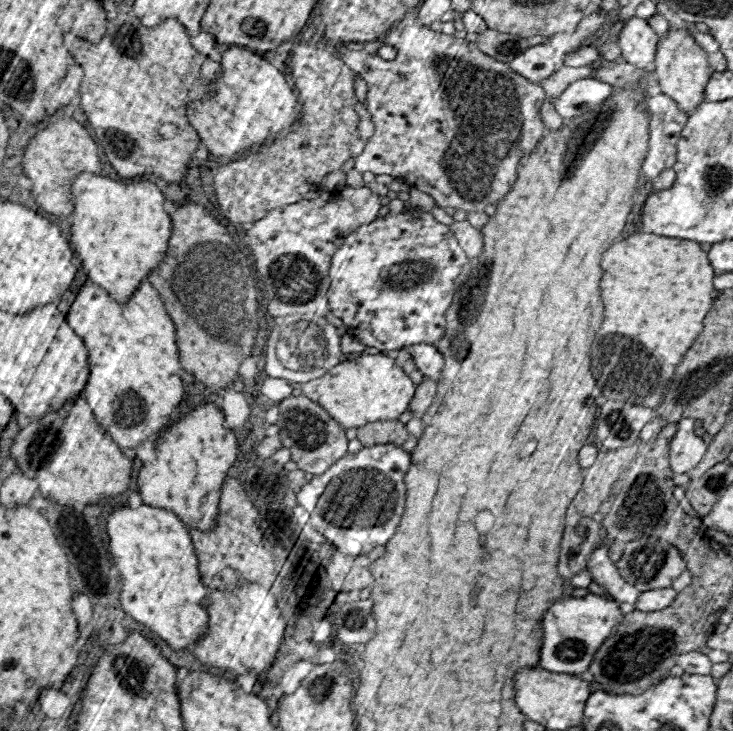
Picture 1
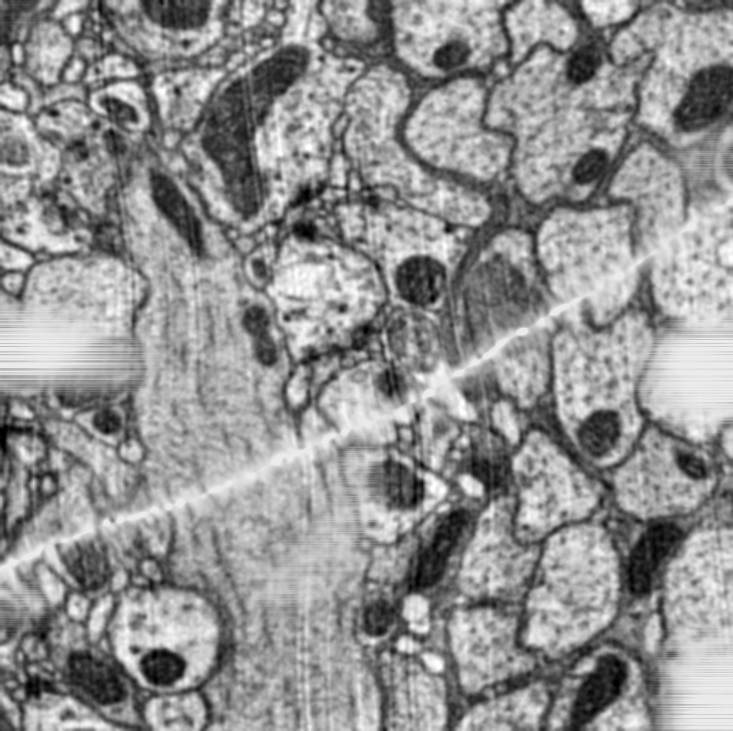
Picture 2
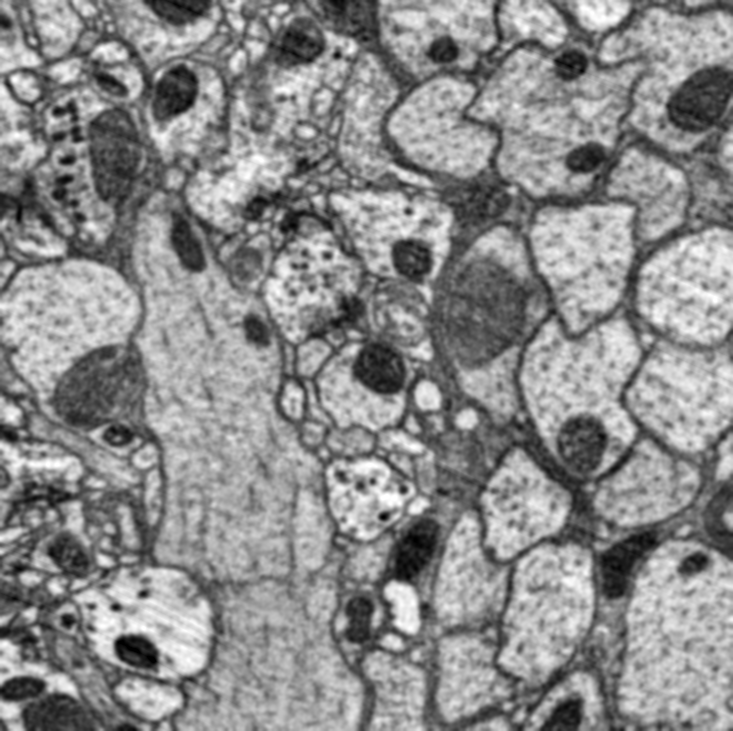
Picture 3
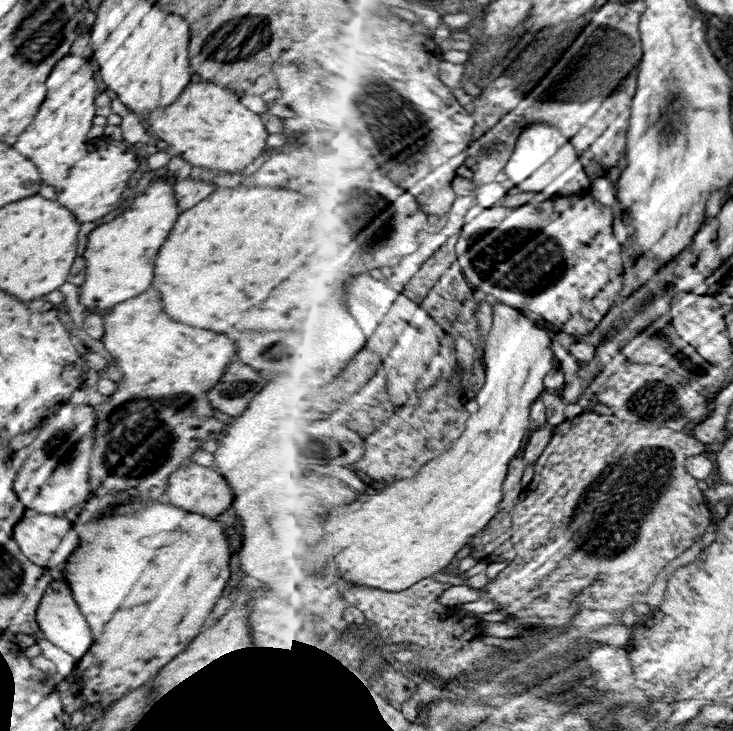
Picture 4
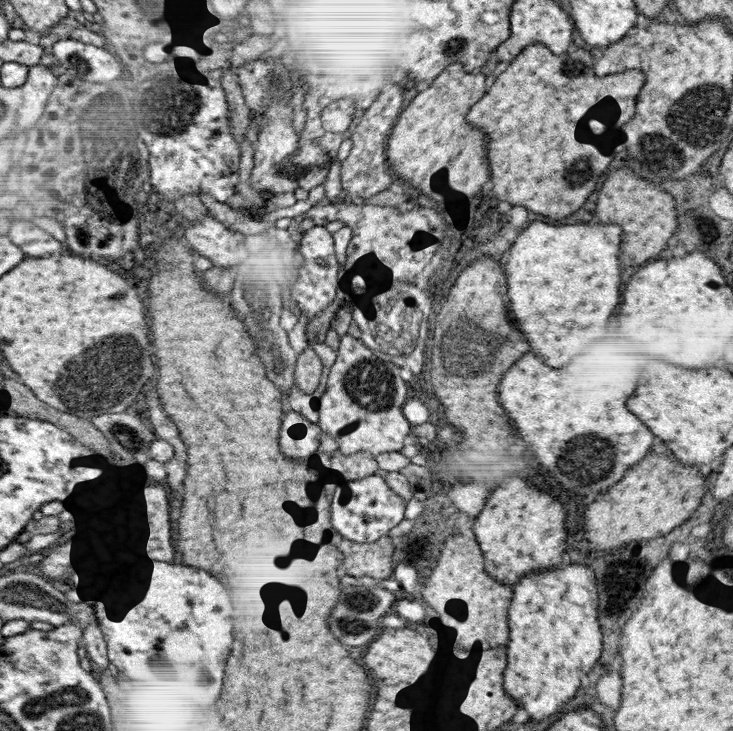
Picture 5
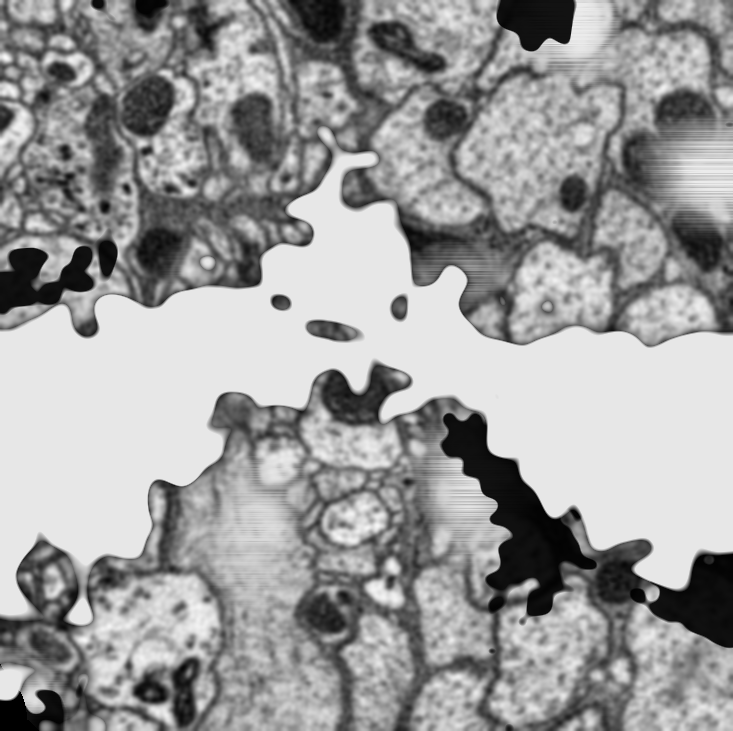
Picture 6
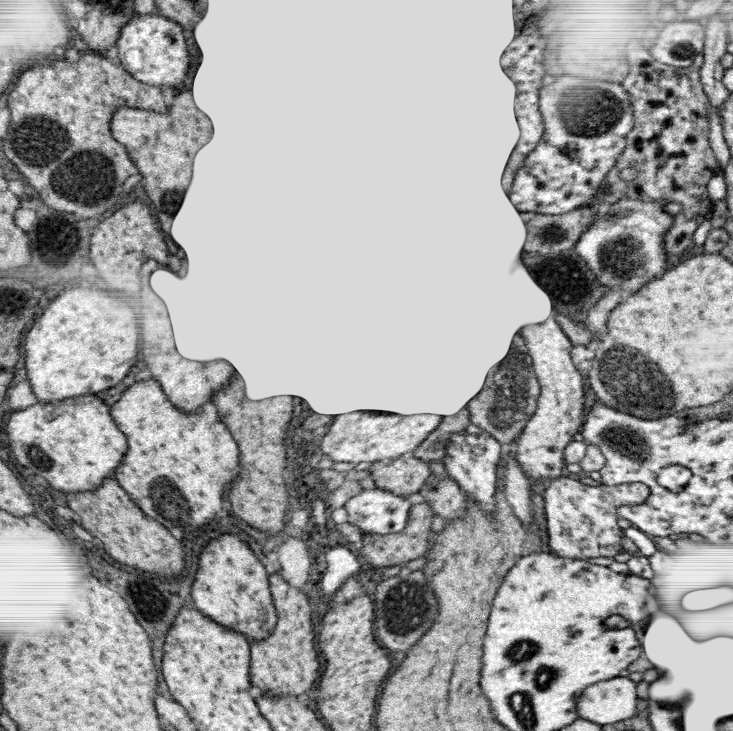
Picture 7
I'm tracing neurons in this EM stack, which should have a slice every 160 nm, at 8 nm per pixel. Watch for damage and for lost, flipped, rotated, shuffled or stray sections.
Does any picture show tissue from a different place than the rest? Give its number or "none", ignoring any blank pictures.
4

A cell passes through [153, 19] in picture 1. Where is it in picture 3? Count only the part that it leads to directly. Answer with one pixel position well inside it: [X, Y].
[523, 17]

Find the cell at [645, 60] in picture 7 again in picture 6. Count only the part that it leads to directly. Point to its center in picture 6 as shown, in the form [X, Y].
[81, 169]

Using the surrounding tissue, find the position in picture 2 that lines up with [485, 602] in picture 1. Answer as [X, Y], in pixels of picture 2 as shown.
[256, 607]

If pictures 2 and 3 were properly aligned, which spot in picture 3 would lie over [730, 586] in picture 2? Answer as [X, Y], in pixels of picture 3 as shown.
[711, 585]

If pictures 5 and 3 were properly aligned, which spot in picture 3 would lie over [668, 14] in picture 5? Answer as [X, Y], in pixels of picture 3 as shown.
[661, 13]

